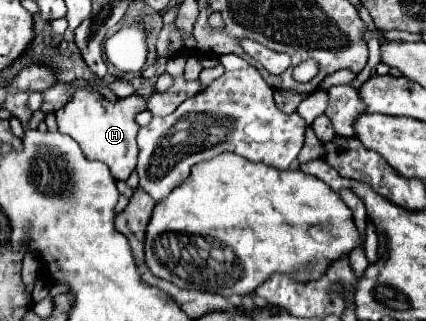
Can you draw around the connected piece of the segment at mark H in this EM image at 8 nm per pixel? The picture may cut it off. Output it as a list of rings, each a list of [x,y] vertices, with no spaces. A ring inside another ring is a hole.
[[[78,90],[74,94],[74,100],[56,112],[58,132],[62,130],[62,134],[72,136],[80,144],[88,160],[104,162],[110,168],[114,180],[128,180],[128,176],[136,166],[136,156],[138,156],[138,146],[136,146],[138,124],[134,118],[144,108],[146,108],[146,98],[140,98],[136,94],[112,104],[90,90]]]

